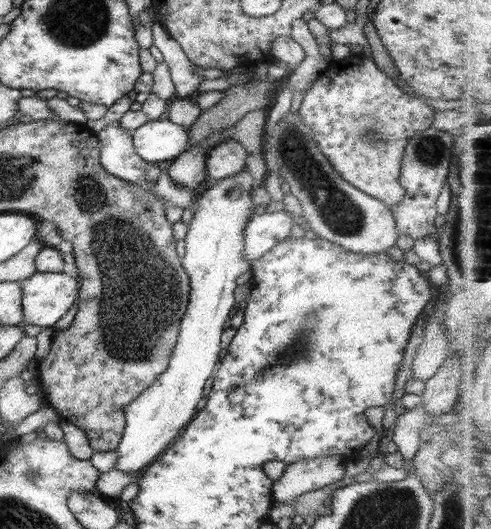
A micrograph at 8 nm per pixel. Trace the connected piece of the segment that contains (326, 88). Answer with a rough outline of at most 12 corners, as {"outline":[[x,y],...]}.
{"outline":[[372,58],[330,60],[298,113],[351,186],[391,207],[437,104]]}

